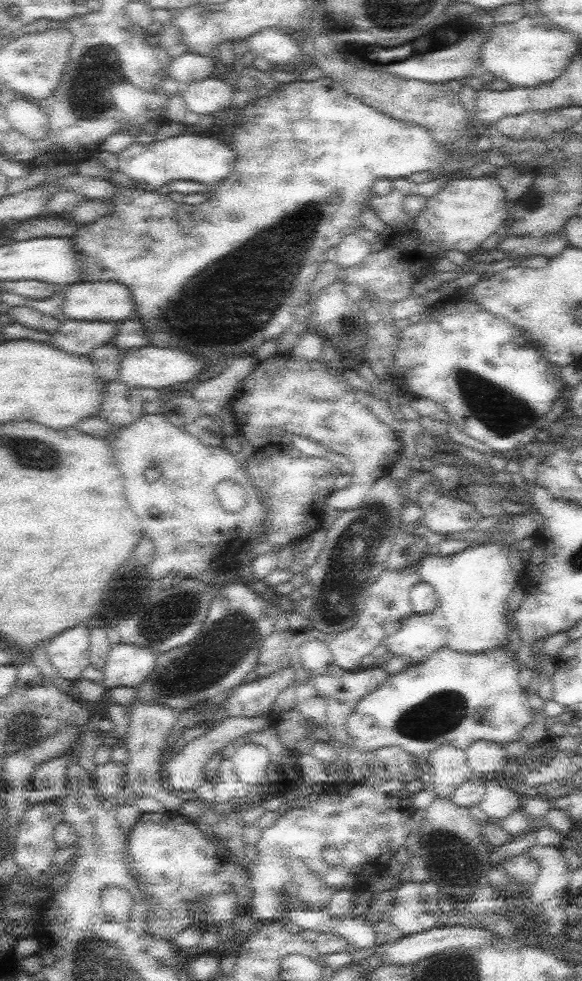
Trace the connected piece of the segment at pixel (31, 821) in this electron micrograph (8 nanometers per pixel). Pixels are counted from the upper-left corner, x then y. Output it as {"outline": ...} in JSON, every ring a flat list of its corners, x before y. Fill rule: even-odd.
{"outline":[[44,800,44,802,34,803,29,805,28,810,24,813,22,820,18,823,17,837,14,842,13,854,18,871,16,878,28,880,36,880,42,872,53,870,54,855,59,849,54,831,57,827,63,825,62,806,56,804,54,800]]}

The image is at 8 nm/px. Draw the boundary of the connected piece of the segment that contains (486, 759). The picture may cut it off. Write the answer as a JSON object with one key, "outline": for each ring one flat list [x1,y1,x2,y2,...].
{"outline":[[477,740,471,744,467,750,467,761,472,769,472,778,483,778,490,780,493,772,499,772,506,769,508,759,505,745,499,742,492,742,491,740]]}

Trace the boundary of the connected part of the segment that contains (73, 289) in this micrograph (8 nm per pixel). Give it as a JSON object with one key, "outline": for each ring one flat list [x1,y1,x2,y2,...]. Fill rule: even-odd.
{"outline":[[82,281,70,285,66,290,63,313,67,316,65,320,120,323,137,314,137,304,125,284,116,281]]}

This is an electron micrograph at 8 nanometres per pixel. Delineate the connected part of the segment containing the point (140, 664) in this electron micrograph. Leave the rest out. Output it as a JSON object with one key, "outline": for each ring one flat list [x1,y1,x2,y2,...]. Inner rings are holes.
{"outline":[[114,639,106,664,102,668,102,683,108,691,117,686,139,687,152,672,157,658,150,647]]}

